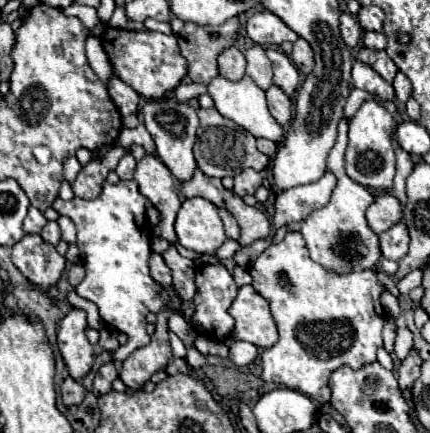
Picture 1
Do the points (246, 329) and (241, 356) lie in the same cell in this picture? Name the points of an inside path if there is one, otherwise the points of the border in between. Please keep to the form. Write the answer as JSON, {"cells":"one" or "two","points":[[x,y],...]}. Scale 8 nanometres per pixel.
{"cells":"two","points":[[234,341],[251,342],[251,344],[255,344],[255,346],[258,346],[260,349]]}

